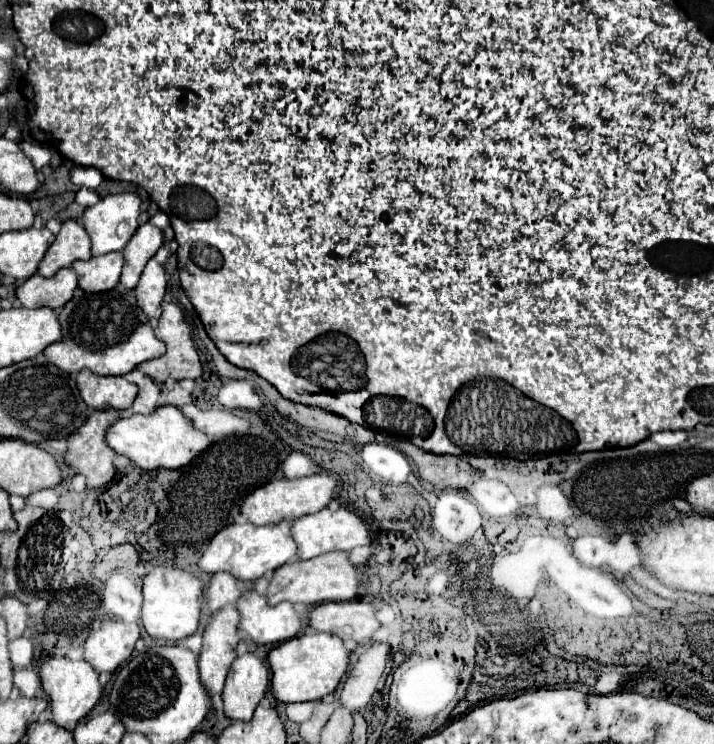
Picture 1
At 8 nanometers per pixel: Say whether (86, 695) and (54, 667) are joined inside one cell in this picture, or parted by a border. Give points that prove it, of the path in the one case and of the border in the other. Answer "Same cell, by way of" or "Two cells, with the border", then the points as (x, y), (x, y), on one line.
Same cell, by way of (69, 682)

